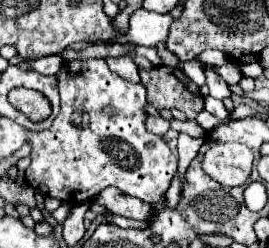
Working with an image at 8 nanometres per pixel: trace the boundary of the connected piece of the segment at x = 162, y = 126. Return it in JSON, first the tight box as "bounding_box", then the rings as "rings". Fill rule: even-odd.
{"bounding_box":[145,114,169,136],"rings":[[[147,114],[145,128],[147,128],[149,132],[153,132],[153,134],[163,136],[163,134],[169,130],[169,120],[165,120],[165,118],[161,118],[161,116],[151,116],[151,114]]]}

